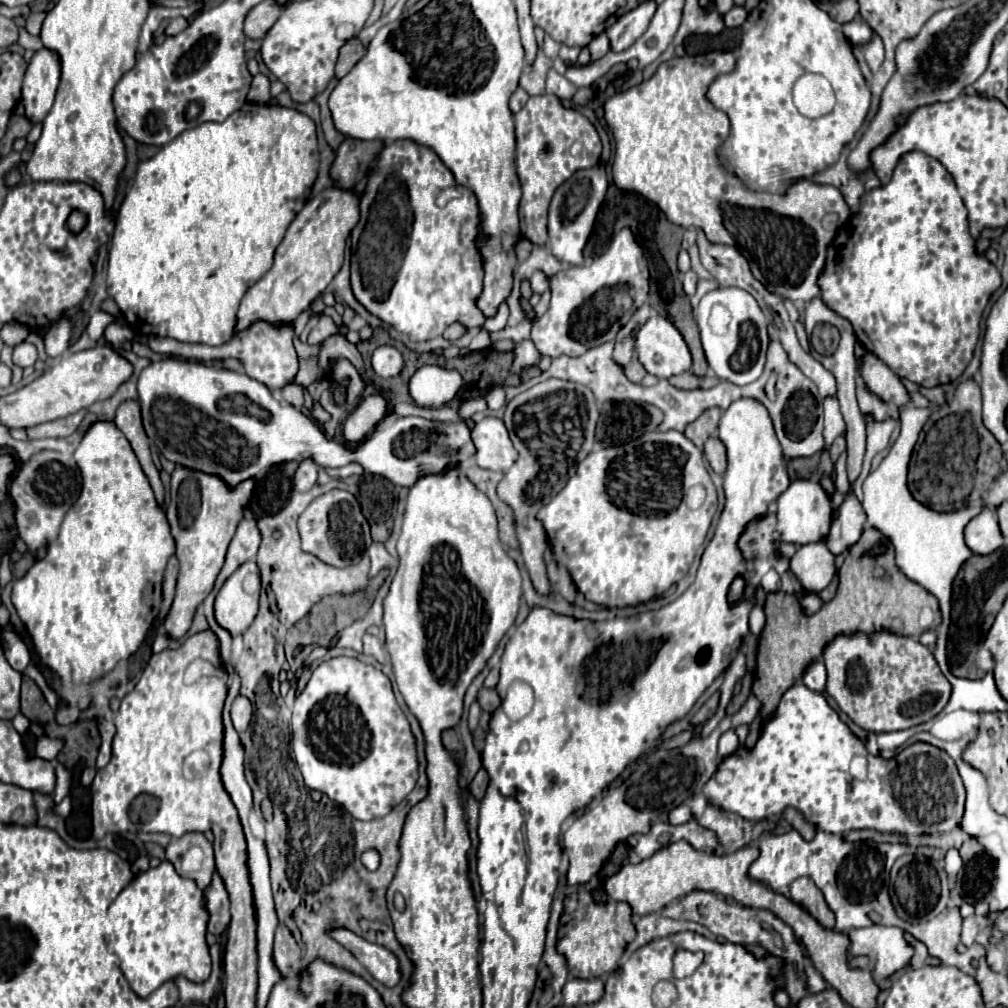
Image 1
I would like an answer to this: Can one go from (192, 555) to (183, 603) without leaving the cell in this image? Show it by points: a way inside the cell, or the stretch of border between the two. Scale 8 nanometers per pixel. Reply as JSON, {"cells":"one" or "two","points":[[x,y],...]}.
{"cells":"one","points":[[196,574]]}

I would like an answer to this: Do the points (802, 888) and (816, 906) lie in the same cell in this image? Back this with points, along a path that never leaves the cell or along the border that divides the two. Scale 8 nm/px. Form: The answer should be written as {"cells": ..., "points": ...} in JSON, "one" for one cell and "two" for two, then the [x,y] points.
{"cells":"one","points":[[811,895]]}

